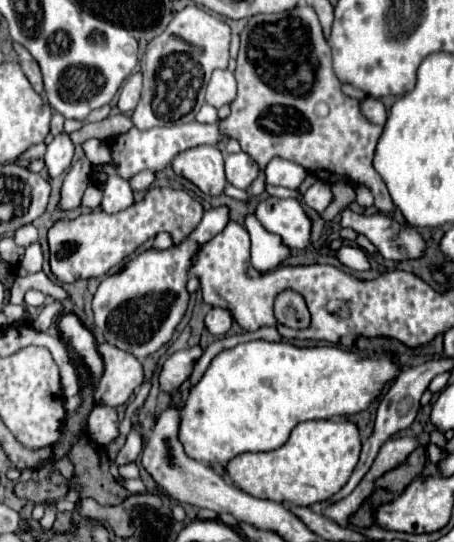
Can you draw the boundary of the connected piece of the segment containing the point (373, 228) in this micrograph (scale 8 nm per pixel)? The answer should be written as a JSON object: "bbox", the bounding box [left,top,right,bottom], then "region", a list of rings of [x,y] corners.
{"bbox":[341,208,427,262],"region":[[[349,208],[341,212],[341,228],[353,228],[355,232],[367,236],[377,252],[391,262],[417,260],[425,256],[427,244],[413,226],[399,224],[387,214],[355,214]]]}

